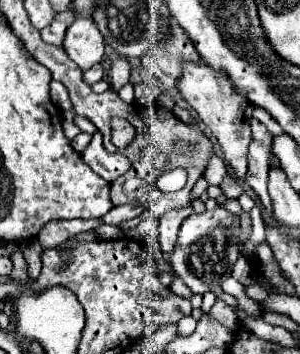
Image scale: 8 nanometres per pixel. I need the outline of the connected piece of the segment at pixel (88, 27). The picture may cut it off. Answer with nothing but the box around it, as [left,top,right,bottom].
[65,17,105,71]

